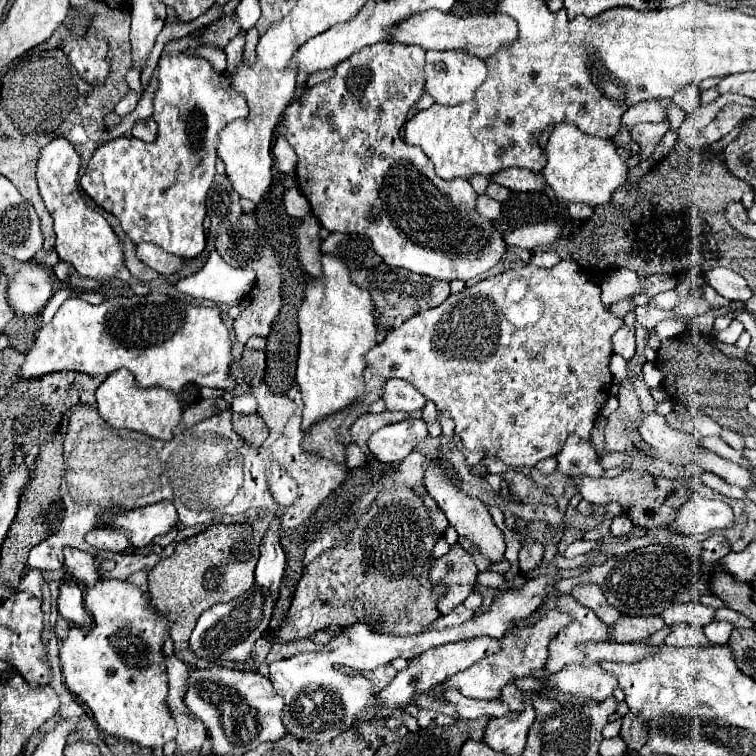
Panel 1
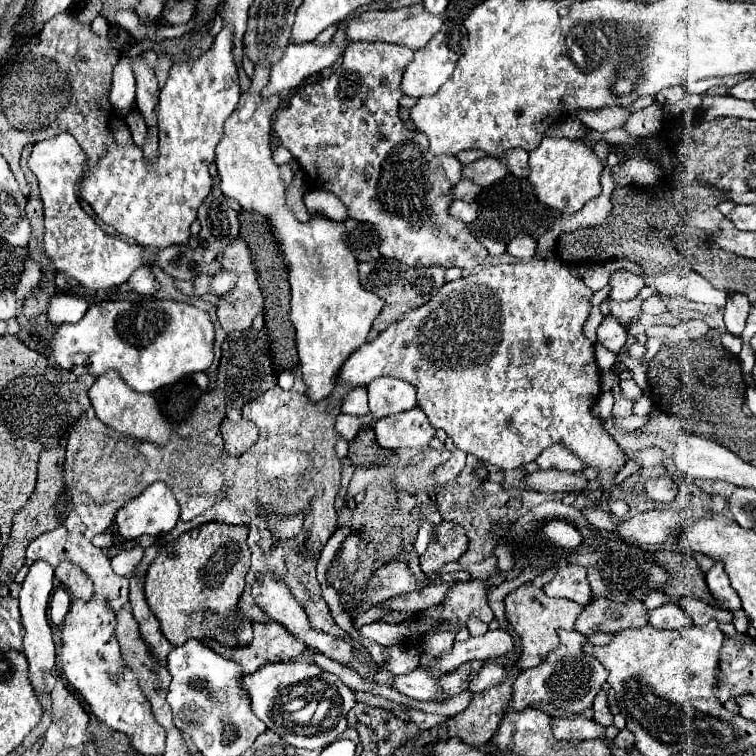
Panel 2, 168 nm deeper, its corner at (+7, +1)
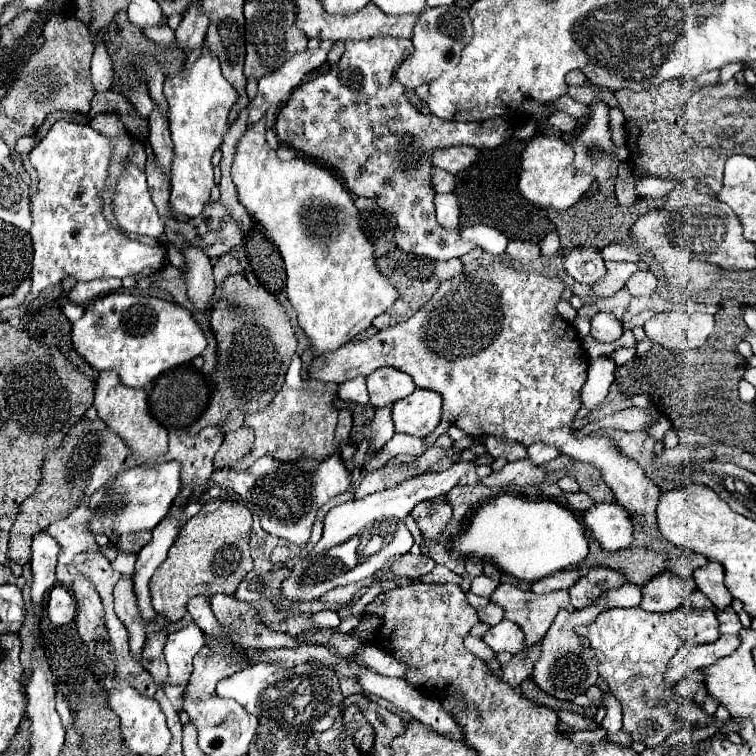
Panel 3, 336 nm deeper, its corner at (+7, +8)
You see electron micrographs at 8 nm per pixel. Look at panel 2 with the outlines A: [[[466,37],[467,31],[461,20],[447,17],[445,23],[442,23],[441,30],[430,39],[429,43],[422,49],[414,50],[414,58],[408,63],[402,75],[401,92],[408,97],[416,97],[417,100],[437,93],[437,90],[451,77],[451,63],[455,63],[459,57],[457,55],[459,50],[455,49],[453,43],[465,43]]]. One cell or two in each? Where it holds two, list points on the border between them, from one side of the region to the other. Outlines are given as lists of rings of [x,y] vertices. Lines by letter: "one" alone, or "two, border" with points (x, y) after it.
A: one

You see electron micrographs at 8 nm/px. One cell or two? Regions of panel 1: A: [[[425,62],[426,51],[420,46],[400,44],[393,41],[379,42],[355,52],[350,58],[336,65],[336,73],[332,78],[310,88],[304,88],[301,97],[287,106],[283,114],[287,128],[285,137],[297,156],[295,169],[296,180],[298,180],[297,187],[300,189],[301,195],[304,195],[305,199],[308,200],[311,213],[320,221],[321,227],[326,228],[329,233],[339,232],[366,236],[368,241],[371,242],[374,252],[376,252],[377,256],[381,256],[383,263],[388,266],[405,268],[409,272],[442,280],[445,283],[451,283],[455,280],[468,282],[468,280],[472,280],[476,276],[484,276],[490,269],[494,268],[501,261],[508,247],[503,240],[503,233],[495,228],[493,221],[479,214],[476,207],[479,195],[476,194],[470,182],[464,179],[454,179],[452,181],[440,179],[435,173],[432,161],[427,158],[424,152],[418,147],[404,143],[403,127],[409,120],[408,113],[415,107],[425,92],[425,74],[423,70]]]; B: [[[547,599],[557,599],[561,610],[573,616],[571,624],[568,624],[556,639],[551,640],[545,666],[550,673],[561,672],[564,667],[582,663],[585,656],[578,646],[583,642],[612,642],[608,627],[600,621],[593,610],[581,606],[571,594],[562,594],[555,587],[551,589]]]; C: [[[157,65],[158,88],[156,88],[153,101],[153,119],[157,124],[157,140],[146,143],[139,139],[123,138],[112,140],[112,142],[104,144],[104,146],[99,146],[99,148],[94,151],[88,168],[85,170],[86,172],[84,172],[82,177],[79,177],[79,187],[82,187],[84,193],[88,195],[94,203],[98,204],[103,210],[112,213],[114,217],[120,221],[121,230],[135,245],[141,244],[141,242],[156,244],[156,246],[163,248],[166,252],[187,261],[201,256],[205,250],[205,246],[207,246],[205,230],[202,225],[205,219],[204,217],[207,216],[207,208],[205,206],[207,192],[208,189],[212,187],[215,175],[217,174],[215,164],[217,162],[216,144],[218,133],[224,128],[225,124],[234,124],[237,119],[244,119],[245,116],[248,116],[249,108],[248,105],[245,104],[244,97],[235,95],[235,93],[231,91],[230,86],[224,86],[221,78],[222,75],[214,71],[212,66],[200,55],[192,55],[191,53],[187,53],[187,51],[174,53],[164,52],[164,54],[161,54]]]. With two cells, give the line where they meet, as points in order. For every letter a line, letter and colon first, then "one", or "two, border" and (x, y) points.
A: one
B: one
C: one

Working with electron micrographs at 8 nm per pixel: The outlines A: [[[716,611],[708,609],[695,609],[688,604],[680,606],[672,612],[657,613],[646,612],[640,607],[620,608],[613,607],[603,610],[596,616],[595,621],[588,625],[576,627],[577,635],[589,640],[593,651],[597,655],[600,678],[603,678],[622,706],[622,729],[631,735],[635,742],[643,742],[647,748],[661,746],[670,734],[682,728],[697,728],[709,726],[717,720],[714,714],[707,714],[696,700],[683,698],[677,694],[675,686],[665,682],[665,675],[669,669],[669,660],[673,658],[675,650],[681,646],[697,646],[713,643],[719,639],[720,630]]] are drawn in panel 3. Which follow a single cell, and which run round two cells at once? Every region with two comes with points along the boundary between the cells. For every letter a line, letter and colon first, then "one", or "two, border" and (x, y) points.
A: one

